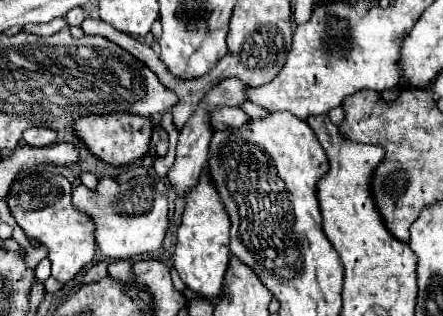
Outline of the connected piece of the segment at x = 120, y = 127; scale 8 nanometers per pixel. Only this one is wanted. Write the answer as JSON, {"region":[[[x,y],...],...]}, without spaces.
{"region":[[[105,114],[105,116],[79,118],[79,122],[75,122],[73,130],[99,160],[121,166],[121,164],[131,164],[147,154],[153,122],[151,122],[151,118],[143,118],[143,116],[135,116],[135,114]]]}

